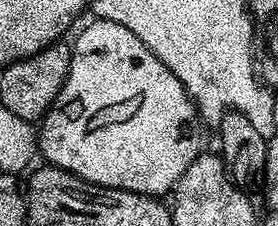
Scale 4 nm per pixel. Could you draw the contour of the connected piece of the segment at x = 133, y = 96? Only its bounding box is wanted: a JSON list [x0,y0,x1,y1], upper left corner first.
[37,18,201,196]

